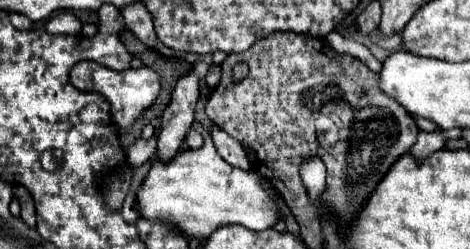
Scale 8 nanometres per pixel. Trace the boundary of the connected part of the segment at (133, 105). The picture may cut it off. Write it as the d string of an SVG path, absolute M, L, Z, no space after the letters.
M80 61L70 73L72 85L80 91L90 91L102 95L110 103L110 115L120 127L132 125L132 121L146 109L150 107L160 93L160 77L156 71L148 67L140 69L124 69L124 71L112 71L96 61Z

